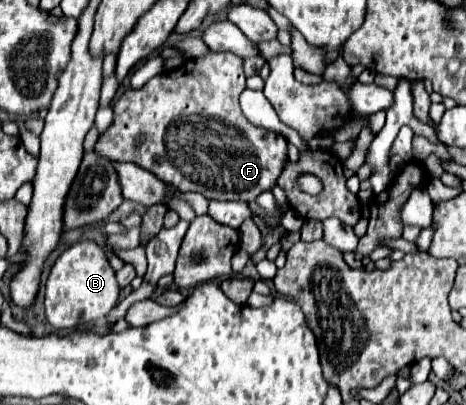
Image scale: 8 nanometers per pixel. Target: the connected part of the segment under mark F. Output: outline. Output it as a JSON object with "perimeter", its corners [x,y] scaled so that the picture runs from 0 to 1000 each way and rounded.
{"perimeter":[[[459,128],[459,133],[433,138],[433,143],[403,143],[403,148],[395,148],[395,158],[386,168],[373,168],[365,178],[348,178],[348,183],[330,188],[326,198],[318,198],[305,217],[296,217],[296,222],[275,217],[258,237],[258,247],[245,262],[245,301],[210,341],[206,375],[215,385],[227,385],[232,395],[245,395],[245,400],[288,400],[288,405],[313,415],[318,425],[326,425],[330,435],[339,435],[348,449],[361,449],[361,454],[378,459],[391,474],[399,474],[399,469],[429,474],[429,479],[438,479],[451,494],[459,489],[459,494],[528,494],[528,499],[541,499],[541,494],[549,494],[554,479],[579,469],[592,454],[597,425],[605,425],[605,395],[614,395],[614,341],[605,331],[597,331],[597,326],[579,326],[579,321],[567,321],[567,316],[545,311],[519,281],[515,257],[511,257],[511,237],[515,237],[515,227],[524,217],[528,217],[528,188],[524,188],[524,173],[519,173],[519,143],[511,143],[511,138],[494,133],[494,128],[468,128],[468,133]]]}

